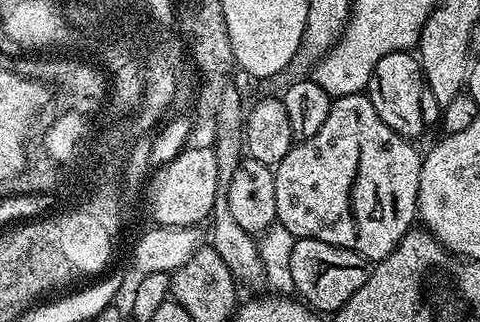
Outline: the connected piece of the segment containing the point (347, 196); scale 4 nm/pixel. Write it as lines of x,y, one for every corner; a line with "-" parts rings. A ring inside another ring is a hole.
369,94
361,95
340,95
337,96
330,104
330,112
324,125
316,133
316,137
308,137
301,141
295,142
290,152
274,168
274,180
276,181
276,213
278,214
277,222
284,229
288,229
295,237
300,239
315,239
324,241
328,245
343,247
349,251
355,251
358,255
363,255
367,261
377,261
388,257
392,249
396,249
407,231
415,226
416,216
418,213
418,190
420,189
420,169
424,158
423,152
417,151
415,144
409,139
405,139
400,133
388,129
384,121
380,121
380,113
372,105

